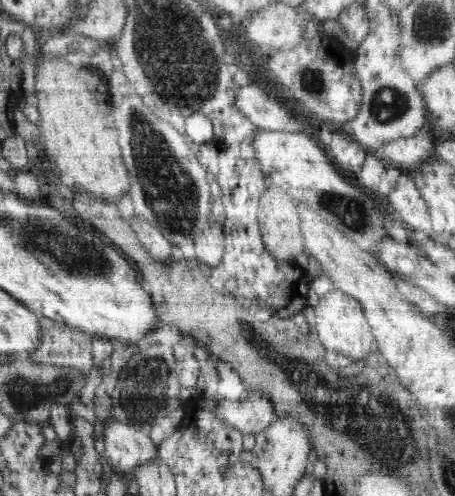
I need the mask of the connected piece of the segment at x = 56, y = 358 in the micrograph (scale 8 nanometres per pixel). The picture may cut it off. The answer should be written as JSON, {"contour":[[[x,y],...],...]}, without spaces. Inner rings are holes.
{"contour":[[[38,315],[38,318],[41,331],[39,346],[24,356],[36,363],[75,369],[87,380],[94,365],[91,335],[74,328],[66,329],[66,325],[44,316]]]}

